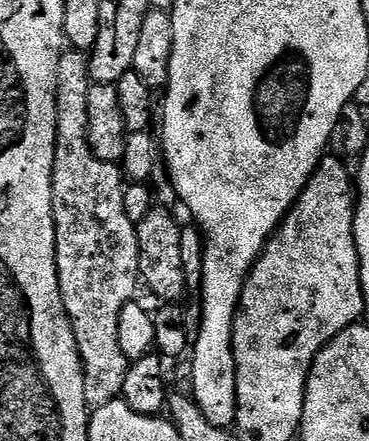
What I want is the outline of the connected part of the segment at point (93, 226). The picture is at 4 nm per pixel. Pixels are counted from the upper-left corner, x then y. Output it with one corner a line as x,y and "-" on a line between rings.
72,48
60,60
60,92
58,105
60,121
57,123
56,160
52,177
52,207
56,216
56,263
60,268
60,288
68,308
76,342
80,345
80,359
84,363
84,387
89,407
105,406
121,397
128,375
130,359
122,352
118,342
118,320
122,308
137,297
136,285
141,285
140,241
138,226
128,215
128,202
124,199
125,175
114,162
103,162
88,143
88,58

